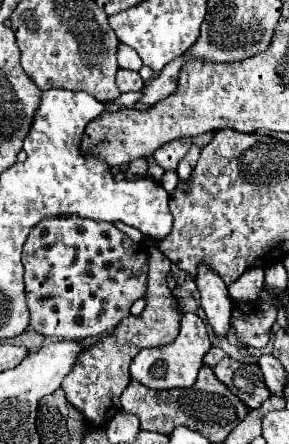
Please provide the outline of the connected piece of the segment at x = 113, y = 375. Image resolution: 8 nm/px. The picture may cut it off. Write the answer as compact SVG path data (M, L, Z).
M157 246L149 248L149 286L145 298L149 300L141 316L129 316L109 334L107 338L99 340L97 344L89 346L83 354L79 354L79 362L75 362L73 370L65 376L61 388L65 390L67 400L83 412L83 416L95 424L97 428L105 426L119 410L119 396L127 388L131 376L129 376L129 364L143 348L155 348L169 344L179 334L179 322L181 322L181 306L177 298L167 288L166 276L169 274L171 262L163 258Z

